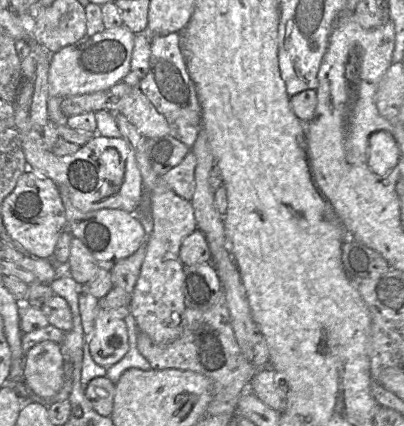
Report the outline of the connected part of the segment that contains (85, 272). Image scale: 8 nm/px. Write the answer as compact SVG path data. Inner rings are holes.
M73 237L70 246L68 274L80 285L91 281L98 273L100 264L77 238Z

